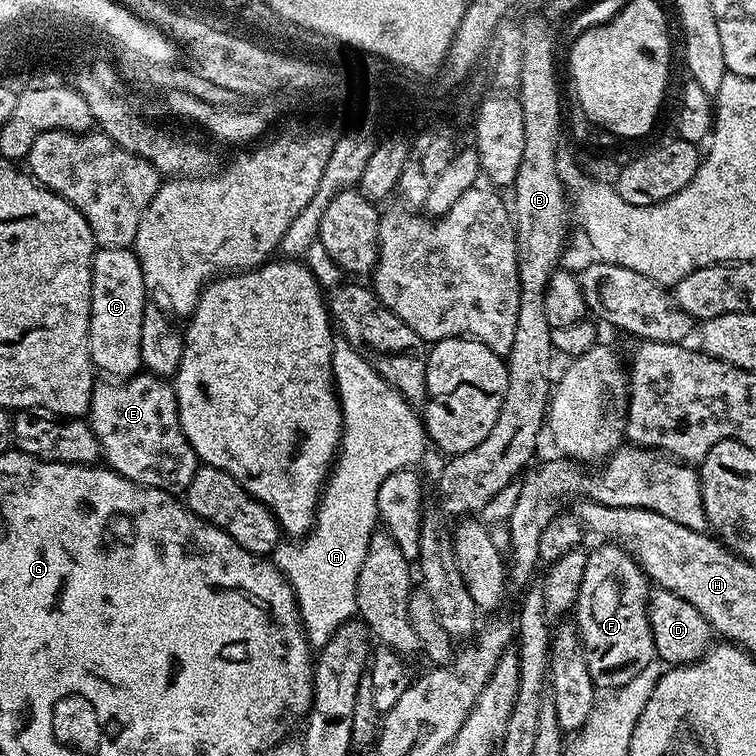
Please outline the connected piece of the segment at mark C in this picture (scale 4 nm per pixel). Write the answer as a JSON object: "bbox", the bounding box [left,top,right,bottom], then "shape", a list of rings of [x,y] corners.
{"bbox":[88,247,146,378],"shape":[[[97,247],[92,254],[92,297],[88,323],[88,349],[93,369],[105,372],[108,378],[127,378],[142,368],[142,310],[146,303],[146,289],[142,266],[132,248]]]}

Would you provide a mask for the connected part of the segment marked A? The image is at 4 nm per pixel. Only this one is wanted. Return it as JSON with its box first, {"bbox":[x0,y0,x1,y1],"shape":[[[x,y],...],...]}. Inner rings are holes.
{"bbox":[270,338,430,650],"shape":[[[342,338],[337,339],[332,345],[332,378],[336,390],[336,396],[340,399],[340,413],[344,419],[344,429],[340,431],[340,447],[337,451],[335,461],[325,479],[324,487],[320,494],[320,503],[316,506],[316,519],[312,521],[312,529],[303,538],[297,539],[295,542],[281,542],[276,545],[276,549],[270,554],[270,559],[280,573],[288,579],[288,585],[294,590],[296,595],[296,605],[300,611],[300,622],[307,635],[308,643],[313,649],[319,650],[324,643],[328,641],[334,634],[334,630],[338,630],[338,626],[342,626],[346,621],[353,619],[357,615],[356,610],[356,587],[358,586],[358,570],[362,568],[362,558],[366,558],[366,546],[370,546],[370,538],[372,533],[378,528],[378,490],[382,486],[382,482],[386,482],[386,478],[390,478],[390,474],[395,472],[403,472],[411,469],[414,464],[418,463],[424,456],[424,447],[429,447],[430,441],[424,430],[424,421],[418,415],[417,409],[405,400],[402,394],[398,394],[398,390],[394,390],[389,386],[379,374],[370,366],[370,362],[366,362],[366,358],[362,358],[362,354],[358,354],[358,350],[354,350],[354,346],[350,346]]]}

